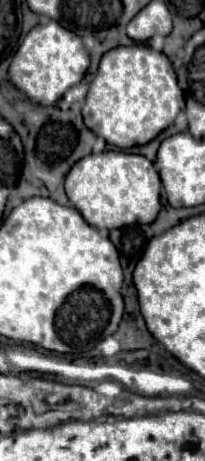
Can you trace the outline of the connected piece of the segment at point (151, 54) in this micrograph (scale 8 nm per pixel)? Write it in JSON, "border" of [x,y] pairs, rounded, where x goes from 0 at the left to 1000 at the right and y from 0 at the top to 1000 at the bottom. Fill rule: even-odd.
{"border":[[[634,98],[566,102],[498,124],[488,150],[439,180],[400,254],[459,293],[517,302],[517,310],[556,319],[624,323],[732,310],[780,284],[849,267],[859,249],[898,234],[898,200],[868,189],[820,124],[722,98]]]}

